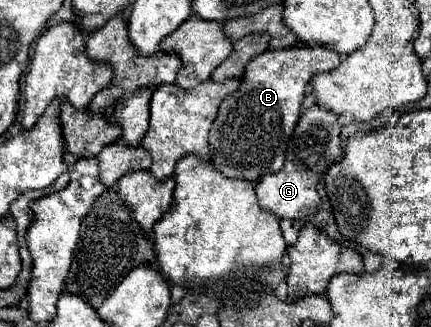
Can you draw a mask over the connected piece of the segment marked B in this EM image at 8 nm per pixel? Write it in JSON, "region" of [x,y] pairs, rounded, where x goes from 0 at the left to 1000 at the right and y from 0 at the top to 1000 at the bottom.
{"region":[[[705,135],[659,153],[617,153],[580,183],[552,275],[524,294],[492,379],[492,502],[529,544],[599,550],[617,526],[645,526],[659,508],[659,465],[696,361],[705,263],[724,232],[780,208],[789,183],[784,159],[766,159],[766,147],[719,147]]]}

